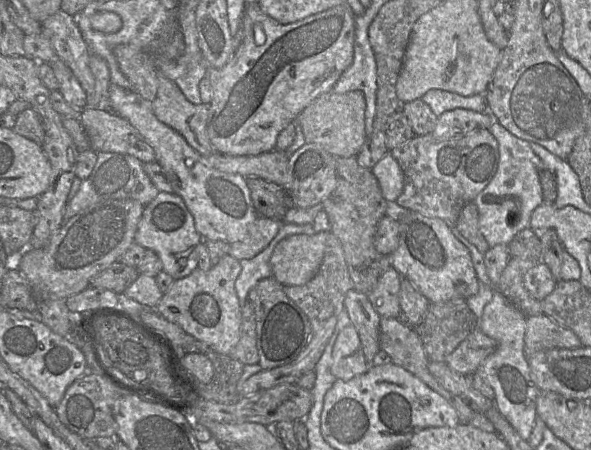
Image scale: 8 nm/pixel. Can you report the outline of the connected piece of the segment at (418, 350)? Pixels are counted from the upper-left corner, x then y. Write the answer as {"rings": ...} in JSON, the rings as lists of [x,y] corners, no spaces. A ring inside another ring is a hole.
{"rings":[[[381,317],[379,346],[391,358],[392,363],[409,371],[435,392],[443,396],[456,409],[461,424],[469,424],[475,412],[460,397],[447,391],[430,373],[428,369],[429,359],[426,355],[422,340],[414,328],[400,322],[397,318]]]}

